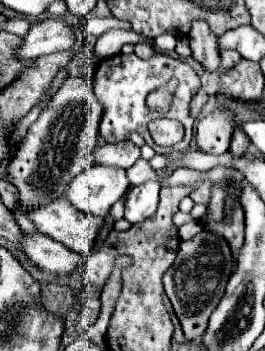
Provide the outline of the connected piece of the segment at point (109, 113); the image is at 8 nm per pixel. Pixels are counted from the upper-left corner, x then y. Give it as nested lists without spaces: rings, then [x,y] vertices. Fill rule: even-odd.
[[[116,54],[112,58],[106,58],[98,64],[96,76],[94,76],[94,90],[96,90],[96,98],[102,102],[104,106],[104,116],[100,122],[100,136],[108,142],[108,144],[116,144],[126,140],[132,132],[138,132],[148,146],[152,146],[158,154],[178,154],[184,152],[192,140],[192,126],[194,126],[194,118],[190,116],[190,100],[194,96],[194,92],[200,88],[200,78],[196,76],[196,72],[182,60],[170,58],[166,54],[154,54],[154,58],[150,60],[142,60],[136,54]],[[170,78],[178,78],[178,90],[176,90],[176,98],[172,100],[172,108],[168,114],[160,114],[154,112],[146,106],[146,96],[148,92],[152,92],[154,88],[160,88],[162,84],[166,84]],[[154,118],[174,118],[180,120],[186,128],[184,140],[174,144],[172,148],[162,148],[158,144],[154,144],[154,140],[150,138],[148,132],[148,122]]]

